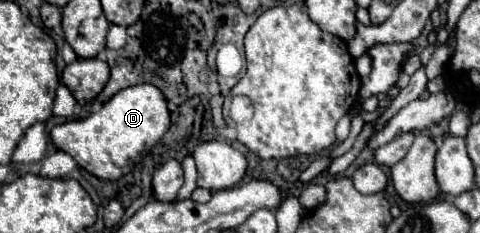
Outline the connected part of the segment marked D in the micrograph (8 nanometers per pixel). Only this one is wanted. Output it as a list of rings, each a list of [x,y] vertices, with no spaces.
[[[141,83],[119,91],[103,105],[101,111],[91,113],[87,119],[75,119],[53,127],[51,141],[95,177],[115,181],[129,173],[167,133],[167,129],[169,109],[163,93],[151,83]]]

